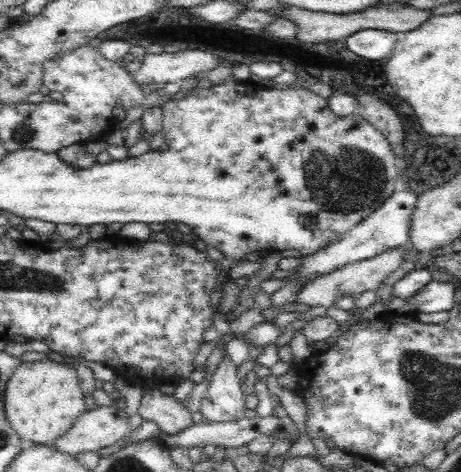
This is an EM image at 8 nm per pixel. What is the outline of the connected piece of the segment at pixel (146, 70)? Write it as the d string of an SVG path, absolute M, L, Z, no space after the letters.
M188 49L177 52L159 54L145 52L140 58L142 64L137 72L132 74L134 81L141 84L178 82L191 78L198 72L214 70L223 64L220 56L213 54L210 49Z

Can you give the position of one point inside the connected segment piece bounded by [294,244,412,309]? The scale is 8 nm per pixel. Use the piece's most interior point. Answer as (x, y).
(356, 278)

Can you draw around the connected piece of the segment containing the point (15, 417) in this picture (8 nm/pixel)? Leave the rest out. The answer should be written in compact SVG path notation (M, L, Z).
M43 359L22 362L8 379L5 392L6 420L21 440L50 445L68 432L68 428L86 411L85 395L80 389L78 373L66 364Z

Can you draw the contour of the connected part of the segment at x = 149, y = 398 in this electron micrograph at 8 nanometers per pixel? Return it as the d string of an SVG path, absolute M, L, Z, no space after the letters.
M144 389L142 392L138 414L143 420L156 422L162 432L175 435L193 424L192 412L180 401L162 394L160 389Z

